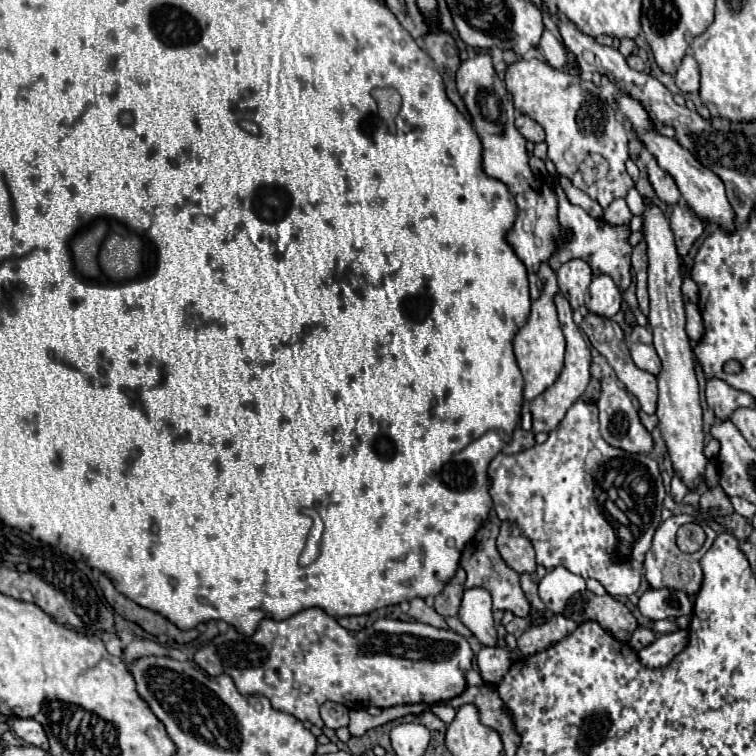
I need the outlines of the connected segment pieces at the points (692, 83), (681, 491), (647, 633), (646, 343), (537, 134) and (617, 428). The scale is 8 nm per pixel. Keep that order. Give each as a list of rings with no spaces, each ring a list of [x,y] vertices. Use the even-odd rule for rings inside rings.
[[[687,54],[675,74],[675,84],[681,92],[699,92],[699,68],[691,54]]]
[[[673,476],[673,480],[671,480],[671,496],[673,496],[673,500],[679,504],[687,492],[689,492],[689,490],[687,490],[687,486],[681,482],[681,478],[679,478],[679,476]]]
[[[638,626],[638,628],[632,634],[629,644],[634,651],[639,652],[639,650],[651,644],[655,640],[656,634],[652,629]]]
[[[641,326],[633,328],[631,340],[629,340],[629,350],[631,350],[633,362],[641,370],[647,370],[651,374],[659,374],[661,360],[653,348],[653,336],[651,336],[649,328],[641,328]]]
[[[519,114],[519,116],[517,116],[515,126],[517,126],[517,130],[525,136],[525,140],[529,140],[529,142],[533,142],[533,144],[545,140],[543,128],[541,128],[535,120],[531,120],[529,116],[525,116],[525,114]]]
[[[615,376],[603,378],[601,380],[601,396],[597,400],[597,408],[599,408],[599,422],[601,422],[601,436],[607,444],[621,448],[625,452],[631,454],[649,454],[653,448],[653,440],[651,434],[645,430],[645,426],[639,420],[637,408],[633,406],[631,396],[627,394],[627,390],[617,382]]]

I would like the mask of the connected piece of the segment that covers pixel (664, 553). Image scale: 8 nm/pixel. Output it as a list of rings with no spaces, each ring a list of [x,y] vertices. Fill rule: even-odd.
[[[679,514],[679,516],[671,516],[669,520],[665,520],[655,536],[653,536],[653,544],[645,556],[645,578],[649,582],[651,588],[671,588],[671,590],[683,590],[687,596],[695,596],[701,588],[701,582],[703,582],[703,572],[701,572],[701,566],[699,566],[699,560],[701,556],[711,548],[713,540],[717,538],[717,532],[707,524],[707,522],[701,522],[705,534],[707,534],[707,540],[703,544],[703,548],[695,554],[683,554],[677,544],[675,544],[675,534],[679,530],[679,526],[687,524],[687,522],[697,522],[697,518],[689,516],[689,514]]]

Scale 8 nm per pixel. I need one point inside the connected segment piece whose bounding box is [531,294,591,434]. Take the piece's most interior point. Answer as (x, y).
(548, 410)

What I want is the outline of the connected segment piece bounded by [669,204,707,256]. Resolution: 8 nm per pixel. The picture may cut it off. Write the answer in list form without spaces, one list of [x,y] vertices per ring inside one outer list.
[[[673,206],[671,208],[671,230],[675,234],[675,242],[677,242],[677,250],[679,254],[687,254],[691,244],[703,234],[705,228],[705,220],[699,218],[697,214],[693,214],[687,206]]]

